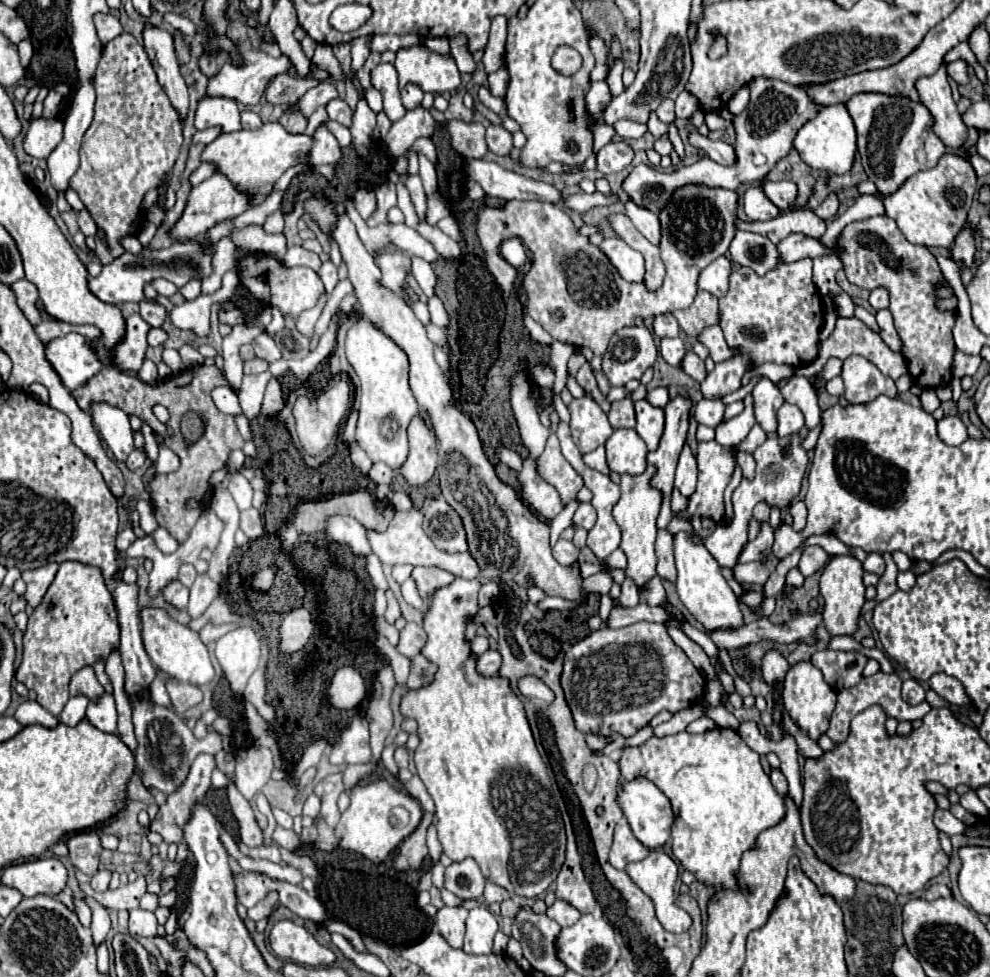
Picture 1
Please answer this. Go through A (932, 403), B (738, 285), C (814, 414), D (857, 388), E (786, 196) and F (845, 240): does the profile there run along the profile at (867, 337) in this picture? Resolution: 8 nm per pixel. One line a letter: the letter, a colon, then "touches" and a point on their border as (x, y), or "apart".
A: apart
B: touches (813, 358)
C: touches (804, 375)
D: touches (872, 363)
E: apart
F: touches (905, 362)

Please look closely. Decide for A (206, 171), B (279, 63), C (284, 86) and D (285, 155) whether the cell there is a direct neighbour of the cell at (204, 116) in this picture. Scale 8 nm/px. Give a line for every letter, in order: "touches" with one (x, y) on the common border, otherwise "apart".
A: apart
B: touches (224, 96)
C: apart
D: touches (231, 132)

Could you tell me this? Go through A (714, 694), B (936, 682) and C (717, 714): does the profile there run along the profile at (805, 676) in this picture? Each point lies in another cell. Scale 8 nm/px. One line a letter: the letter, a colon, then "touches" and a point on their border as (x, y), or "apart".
A: apart
B: apart
C: apart

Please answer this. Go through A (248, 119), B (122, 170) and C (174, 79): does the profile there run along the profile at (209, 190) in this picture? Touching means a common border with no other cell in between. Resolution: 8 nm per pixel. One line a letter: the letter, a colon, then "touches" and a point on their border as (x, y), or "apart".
A: apart
B: apart
C: apart

